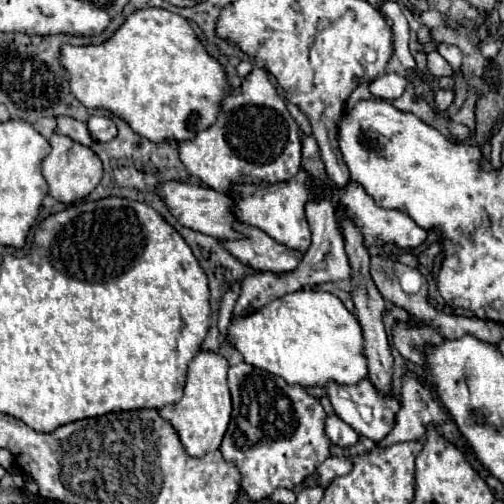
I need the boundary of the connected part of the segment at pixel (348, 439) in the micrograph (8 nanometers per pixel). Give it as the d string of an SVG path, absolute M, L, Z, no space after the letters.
M330 414L328 418L326 418L326 434L328 434L328 438L332 440L332 444L338 444L338 446L352 446L352 444L356 444L358 442L358 434L346 424L346 422L342 422L336 414Z

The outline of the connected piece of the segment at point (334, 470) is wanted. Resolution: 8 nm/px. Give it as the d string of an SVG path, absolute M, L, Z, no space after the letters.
M336 456L326 458L326 460L318 466L318 470L316 470L318 480L320 480L320 486L326 488L336 476L348 474L350 468L352 468L352 462L350 462L348 458L336 458Z

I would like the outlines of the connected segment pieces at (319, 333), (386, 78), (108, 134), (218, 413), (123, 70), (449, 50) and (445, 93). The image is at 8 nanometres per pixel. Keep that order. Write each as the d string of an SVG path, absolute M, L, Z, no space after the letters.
M304 288L298 290L296 294L286 294L284 298L276 298L260 310L234 316L230 320L226 338L244 356L244 362L260 370L266 370L274 376L280 376L288 384L300 384L304 388L326 386L330 380L334 380L336 384L356 384L360 382L360 378L368 376L362 328L358 320L352 314L348 314L344 304L330 292Z
M384 72L380 74L372 84L370 84L370 92L376 98L384 98L384 100L394 100L400 98L404 88L406 88L408 80L396 72Z
M92 116L92 118L88 120L88 130L90 130L90 134L92 134L98 142L110 142L110 140L114 140L116 134L118 134L116 124L114 124L110 118L106 118L106 116Z
M200 350L188 364L188 380L184 396L176 404L168 404L160 414L176 428L180 440L190 456L204 456L220 446L232 412L232 398L228 390L228 360L216 352Z
M162 8L134 10L102 44L62 44L60 64L70 74L70 92L74 98L86 108L110 110L114 116L126 120L136 134L144 134L144 138L152 138L152 142L162 142L164 138L192 140L196 132L212 126L220 112L220 102L226 96L224 68L204 52L186 18Z
M440 44L440 46L438 46L438 52L444 56L444 60L446 60L454 70L460 68L460 64L462 64L462 54L460 54L458 48L454 48L454 46L446 46L446 44Z
M438 90L438 94L436 94L436 106L438 106L440 112L444 112L452 102L454 102L454 92L452 90Z

